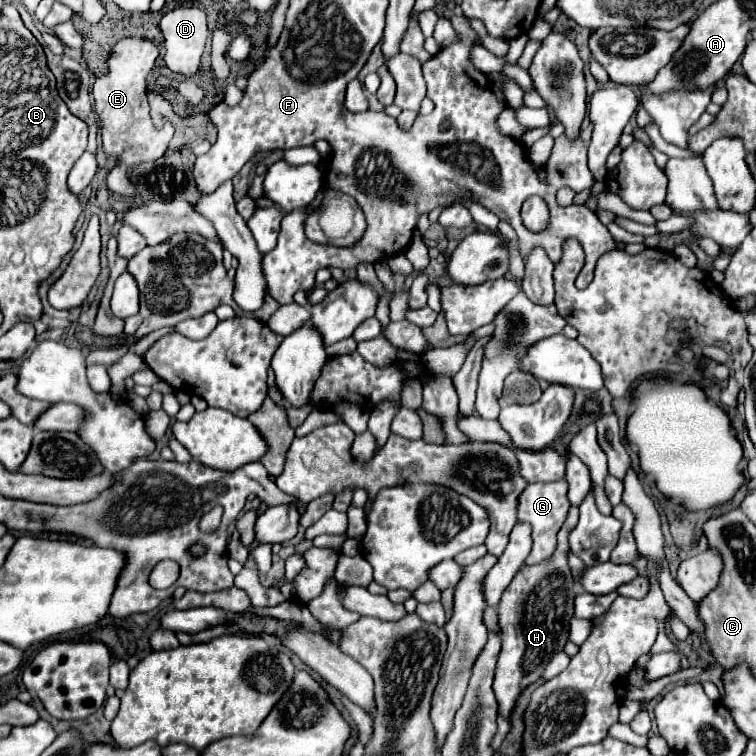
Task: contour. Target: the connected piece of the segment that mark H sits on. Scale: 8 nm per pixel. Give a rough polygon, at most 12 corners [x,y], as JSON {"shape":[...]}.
{"shape":[[567,536],[525,564],[497,608],[493,688],[505,718],[567,642],[575,586]]}

